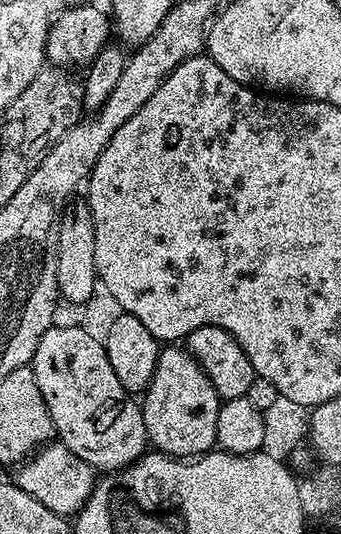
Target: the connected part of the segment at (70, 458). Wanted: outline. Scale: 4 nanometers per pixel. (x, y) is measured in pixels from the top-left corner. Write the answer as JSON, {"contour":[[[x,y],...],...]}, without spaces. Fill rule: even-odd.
{"contour":[[[47,442],[17,469],[16,483],[49,510],[67,518],[77,517],[96,483],[96,470],[84,458],[76,458],[61,442]]]}

